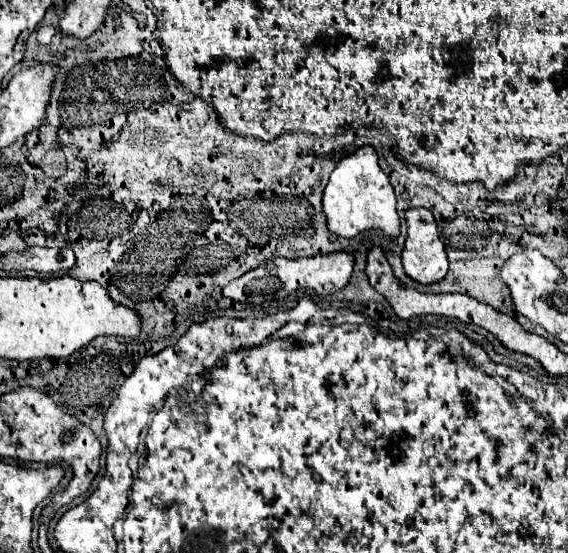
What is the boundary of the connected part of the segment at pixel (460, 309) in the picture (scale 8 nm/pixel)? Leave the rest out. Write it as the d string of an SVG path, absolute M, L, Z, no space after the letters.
M373 246L367 254L367 268L365 268L365 274L369 278L369 284L381 294L385 296L385 300L391 304L393 312L403 318L403 320L409 320L411 316L423 316L423 314L441 314L441 316L449 316L449 318L459 318L463 322L473 322L485 330L493 330L493 324L491 320L497 320L499 314L495 312L489 312L489 306L485 306L483 302L467 296L467 294L421 294L417 292L415 288L407 288L403 286L395 276L393 276L393 270L389 266L389 262L385 260L385 254L379 246Z

